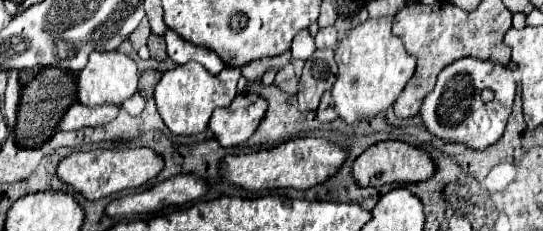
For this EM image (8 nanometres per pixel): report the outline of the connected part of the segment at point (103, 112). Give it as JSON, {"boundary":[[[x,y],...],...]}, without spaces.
{"boundary":[[[74,102],[64,118],[60,120],[58,124],[58,130],[80,130],[80,128],[96,128],[96,126],[104,126],[108,124],[110,120],[116,118],[120,108],[116,106],[96,106],[96,108],[88,108],[88,106],[82,106],[78,102]]]}

